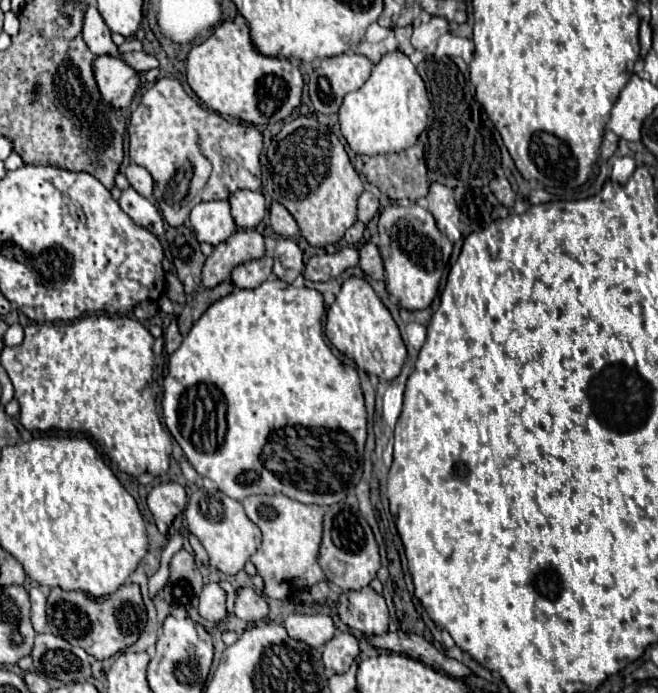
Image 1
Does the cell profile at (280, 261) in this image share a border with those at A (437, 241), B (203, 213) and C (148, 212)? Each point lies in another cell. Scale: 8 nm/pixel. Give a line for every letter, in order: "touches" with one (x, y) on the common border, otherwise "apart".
A: apart
B: apart
C: apart

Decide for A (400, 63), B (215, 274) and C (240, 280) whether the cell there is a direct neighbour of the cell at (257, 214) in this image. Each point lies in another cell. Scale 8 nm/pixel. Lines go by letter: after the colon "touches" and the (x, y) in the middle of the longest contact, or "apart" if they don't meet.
A: apart
B: touches (247, 228)
C: apart

